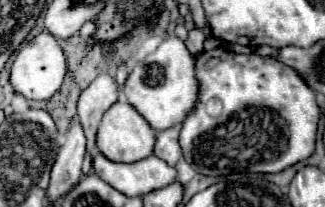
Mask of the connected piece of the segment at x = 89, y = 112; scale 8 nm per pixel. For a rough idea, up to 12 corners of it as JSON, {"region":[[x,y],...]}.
{"region":[[100,73],[80,95],[76,119],[88,135],[82,173],[92,169],[90,149],[100,119],[118,101],[118,81]]}

